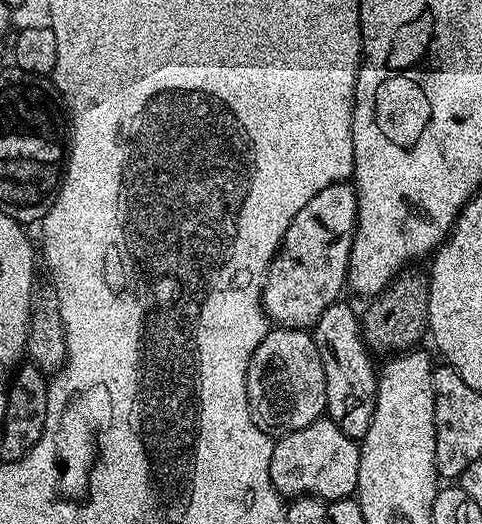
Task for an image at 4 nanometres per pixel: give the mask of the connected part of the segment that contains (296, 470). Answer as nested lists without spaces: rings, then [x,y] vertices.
[[[324,415],[318,417],[309,427],[301,427],[301,431],[293,431],[278,438],[273,447],[273,459],[269,459],[269,475],[273,479],[273,487],[284,499],[296,497],[320,497],[325,502],[340,501],[343,497],[350,497],[359,488],[357,471],[359,470],[359,445],[356,438],[347,437],[337,423]]]

